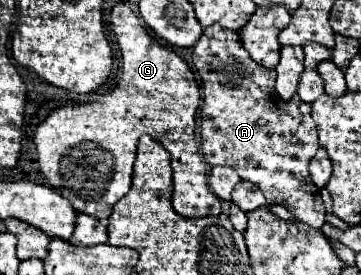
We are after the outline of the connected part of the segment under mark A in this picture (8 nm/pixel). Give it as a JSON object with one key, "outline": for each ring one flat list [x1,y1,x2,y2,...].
{"outline":[[216,24,204,28,200,40,194,44,192,60,194,60,194,66,196,66,196,70,198,70,198,74,200,74,200,80,202,80,202,104,204,104,204,106,202,106,202,110,200,110,200,150,202,150,204,160,206,160,208,164,214,164,214,166,216,166,216,164,218,164,218,166,234,166,234,170,240,174,240,178,254,182,254,184,262,190,262,194,266,196,266,200,268,200,270,204,284,204,284,206,288,208,288,212,290,212,294,218,298,218,300,222,304,222,304,224,308,224,308,226,314,226,314,228,322,228,324,222,326,222,326,206,324,206,324,202,322,202,322,198,320,198,320,189,314,186,314,182,312,182,312,178,310,178,310,174,308,174,308,162,310,162,310,158,316,154,316,150,320,148,320,144,318,144,318,134,316,134,316,124,314,124,312,114,310,114,310,112,312,112,312,106,306,104,306,102,300,102,300,100,284,102,282,98,278,98,278,94,276,94,276,90,274,90,274,70,268,70,268,68,256,64,256,62,250,58,250,54,248,54,248,52,242,48,242,44,240,44,238,32,224,30,222,26,216,26]]}

